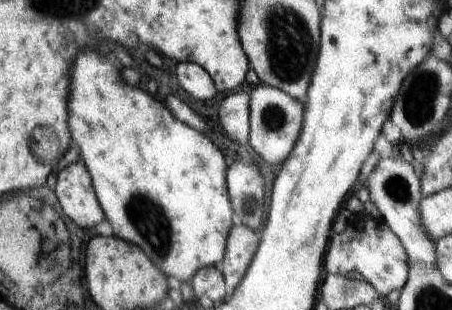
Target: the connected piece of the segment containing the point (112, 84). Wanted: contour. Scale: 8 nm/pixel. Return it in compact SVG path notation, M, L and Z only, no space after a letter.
M88 51L80 53L76 65L72 65L72 97L68 105L72 144L81 151L113 235L142 249L166 277L190 283L198 269L216 267L224 259L227 235L233 226L234 210L227 192L224 153L208 135L171 115L162 98L156 99L153 93L148 95L125 85L119 76L121 67L114 59Z

